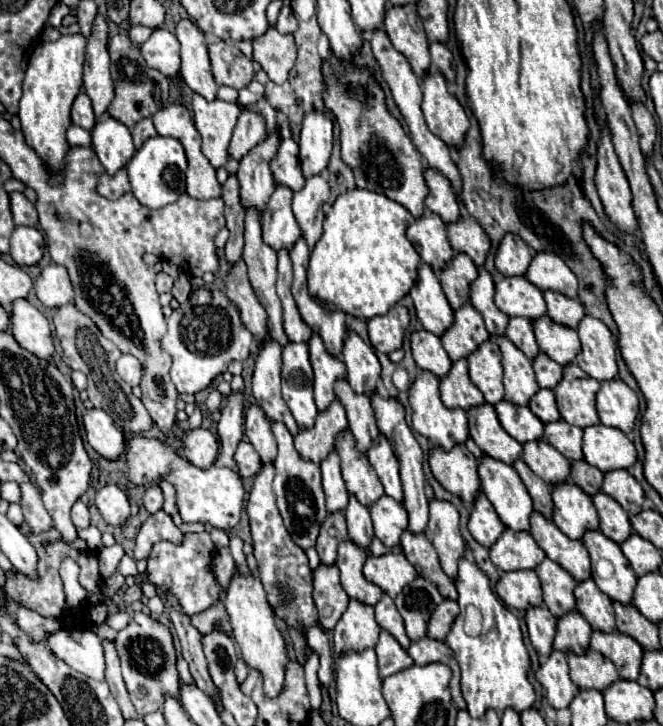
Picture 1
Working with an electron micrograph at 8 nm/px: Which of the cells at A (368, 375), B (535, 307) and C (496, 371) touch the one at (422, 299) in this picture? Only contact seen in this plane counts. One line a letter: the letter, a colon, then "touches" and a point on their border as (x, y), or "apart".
A: apart
B: apart
C: apart

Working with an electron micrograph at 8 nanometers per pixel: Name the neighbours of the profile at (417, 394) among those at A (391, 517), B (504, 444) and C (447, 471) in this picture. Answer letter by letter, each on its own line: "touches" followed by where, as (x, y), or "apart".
A: apart
B: touches (468, 423)
C: touches (447, 449)

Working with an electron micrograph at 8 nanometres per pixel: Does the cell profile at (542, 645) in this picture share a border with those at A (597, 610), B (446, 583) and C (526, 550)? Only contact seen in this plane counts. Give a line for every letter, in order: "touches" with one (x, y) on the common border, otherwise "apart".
A: apart
B: apart
C: apart

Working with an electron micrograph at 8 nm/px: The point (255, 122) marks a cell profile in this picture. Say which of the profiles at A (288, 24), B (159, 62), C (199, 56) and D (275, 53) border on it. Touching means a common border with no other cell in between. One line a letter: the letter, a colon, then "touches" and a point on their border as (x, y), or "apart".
A: apart
B: apart
C: apart
D: apart

